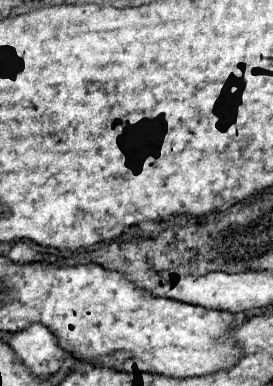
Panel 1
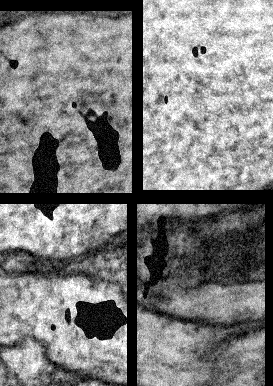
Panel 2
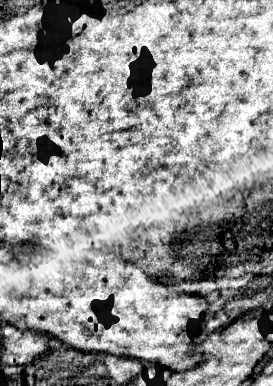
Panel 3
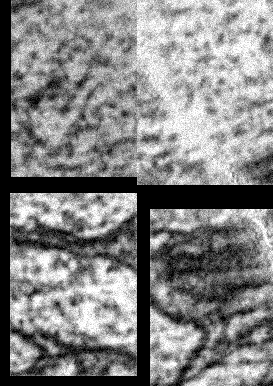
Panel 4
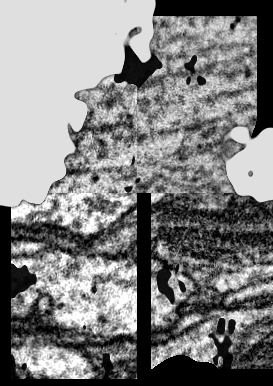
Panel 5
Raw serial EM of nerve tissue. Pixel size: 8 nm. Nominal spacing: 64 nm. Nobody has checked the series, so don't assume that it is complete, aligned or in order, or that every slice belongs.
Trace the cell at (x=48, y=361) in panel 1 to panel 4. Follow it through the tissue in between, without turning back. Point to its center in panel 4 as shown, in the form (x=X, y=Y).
(x=17, y=355)

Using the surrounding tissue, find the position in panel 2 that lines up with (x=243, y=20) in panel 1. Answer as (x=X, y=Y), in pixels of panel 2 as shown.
(x=250, y=20)

